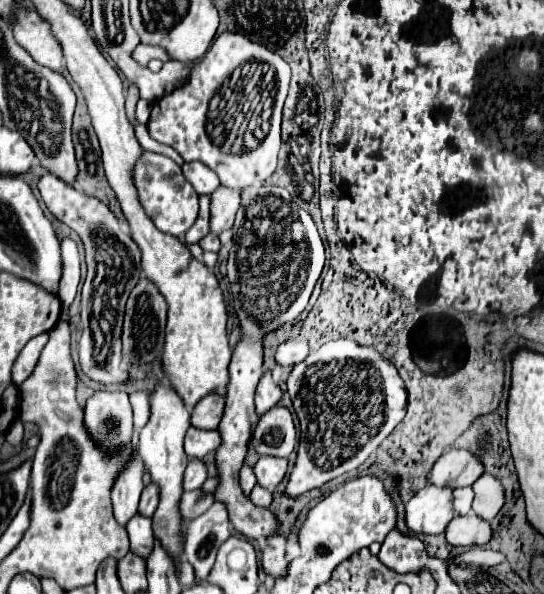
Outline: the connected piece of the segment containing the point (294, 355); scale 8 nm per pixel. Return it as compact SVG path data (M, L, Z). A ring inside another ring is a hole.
M292 339L292 341L278 345L276 363L282 365L282 367L290 367L290 365L304 361L306 355L308 355L308 343L300 341L300 339Z

